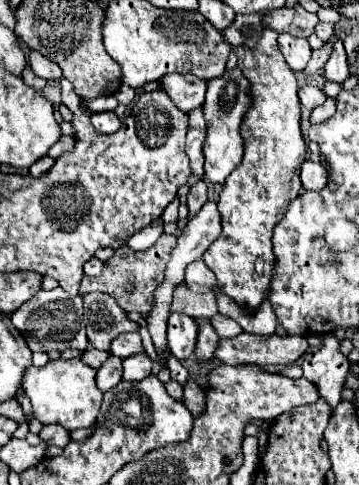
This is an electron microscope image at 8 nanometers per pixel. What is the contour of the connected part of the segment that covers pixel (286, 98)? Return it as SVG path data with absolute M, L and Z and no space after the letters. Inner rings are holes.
M264 29L254 50L234 49L240 57L240 69L250 79L250 95L254 99L242 123L244 157L230 173L218 199L222 215L222 235L206 249L204 263L216 275L216 285L222 293L232 297L242 311L256 311L268 299L270 279L276 263L272 251L272 231L286 215L288 205L300 195L300 165L306 157L306 145L300 133L300 101L296 77L282 59L276 47L278 34Z

